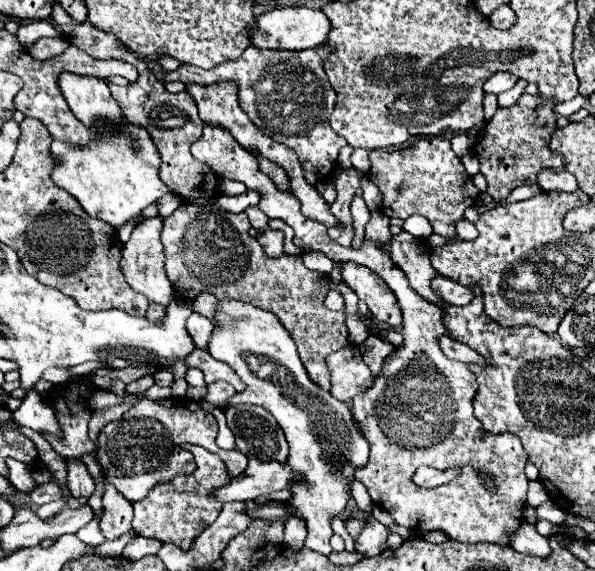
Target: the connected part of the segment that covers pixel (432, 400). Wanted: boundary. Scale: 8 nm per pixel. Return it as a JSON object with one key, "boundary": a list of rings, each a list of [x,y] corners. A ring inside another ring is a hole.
{"boundary":[[[204,124],[202,136],[196,140],[196,144],[192,144],[192,156],[208,164],[218,176],[240,180],[250,190],[258,190],[262,194],[262,200],[258,204],[262,212],[268,218],[282,218],[284,222],[288,222],[296,232],[296,246],[324,252],[332,262],[350,260],[368,266],[396,294],[396,300],[404,314],[404,346],[396,348],[388,356],[372,388],[358,394],[352,400],[350,408],[360,434],[370,444],[368,464],[354,468],[354,476],[368,488],[374,504],[384,508],[396,524],[412,528],[416,532],[430,532],[436,528],[458,542],[488,542],[510,546],[512,532],[516,532],[516,528],[520,528],[522,524],[522,508],[526,504],[526,452],[516,436],[488,434],[476,420],[472,412],[472,398],[478,390],[476,376],[466,364],[448,360],[438,346],[438,338],[448,334],[444,328],[444,312],[440,312],[436,304],[428,304],[424,298],[420,298],[408,284],[404,272],[400,272],[400,268],[392,264],[388,252],[384,252],[384,244],[388,244],[388,240],[392,238],[388,228],[390,218],[378,210],[372,212],[364,228],[362,246],[358,250],[344,248],[326,236],[324,224],[306,220],[306,216],[300,212],[300,200],[296,200],[292,192],[280,192],[272,184],[272,180],[258,170],[258,160],[248,150],[244,150],[230,136],[230,132],[224,132],[224,128]],[[422,464],[440,470],[462,468],[462,474],[450,484],[438,486],[434,490],[424,490],[410,480],[410,476]],[[478,472],[492,476],[498,486],[496,492],[488,492],[480,484]]]}

